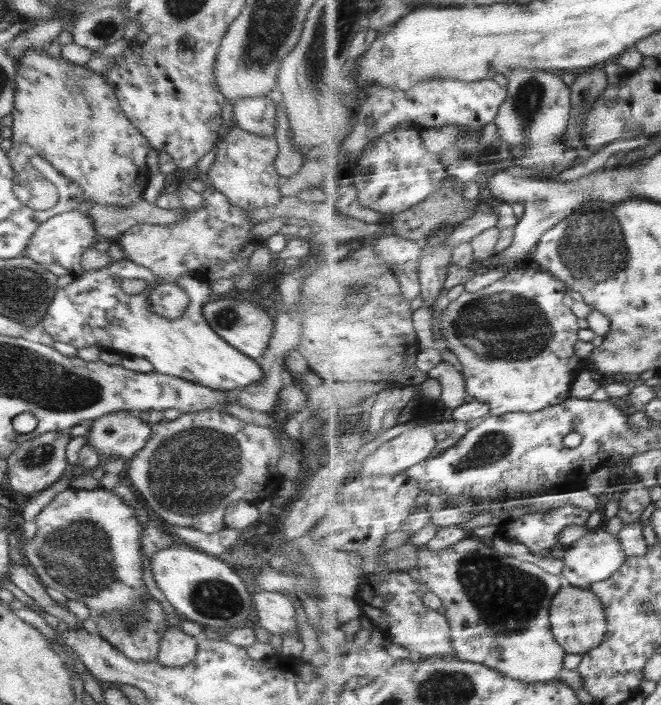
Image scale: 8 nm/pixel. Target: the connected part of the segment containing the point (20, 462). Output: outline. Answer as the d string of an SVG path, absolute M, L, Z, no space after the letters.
M46 432L19 444L7 458L7 478L10 488L23 497L33 498L60 480L70 467L66 460L66 445L70 439L70 434Z

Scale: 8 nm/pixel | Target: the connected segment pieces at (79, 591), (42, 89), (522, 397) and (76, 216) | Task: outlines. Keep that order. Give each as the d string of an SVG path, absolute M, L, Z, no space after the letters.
M69 487L64 492L60 492L50 504L39 512L35 517L35 522L37 525L35 536L28 542L20 542L20 546L26 565L44 586L60 590L68 599L84 602L91 611L102 611L102 613L118 611L118 614L134 613L134 615L140 615L140 613L146 611L146 608L144 608L144 599L150 593L144 584L144 580L142 580L141 540L139 539L139 534L142 534L142 524L140 524L138 518L135 516L134 510L127 506L120 497L100 487L94 490L80 490Z
M44 56L44 74L32 80L32 74L19 72L16 77L16 94L12 129L12 146L8 150L12 171L15 171L14 184L24 186L24 170L32 156L40 156L52 163L60 174L72 183L78 183L84 191L83 200L102 205L132 207L132 203L144 198L144 190L150 178L146 157L150 150L148 139L140 132L122 111L116 89L104 79L104 73L89 69L62 58Z
M542 268L514 269L504 278L480 289L476 292L468 292L464 290L457 299L446 302L444 315L440 317L442 320L442 332L444 338L448 340L449 350L460 360L460 367L468 386L468 393L475 400L486 402L491 405L491 414L495 416L503 416L509 412L538 412L546 408L551 408L556 404L563 404L571 399L572 385L580 372L576 372L576 368L582 364L582 358L577 353L577 344L581 341L578 332L578 316L572 312L570 306L564 304L564 298L570 294L570 288L567 282L560 280L550 271L544 271Z
M80 209L70 210L52 216L36 228L34 236L28 240L28 248L24 256L46 266L46 264L60 264L73 276L82 272L82 254L99 240L98 233L94 229L94 223L90 215L80 211Z

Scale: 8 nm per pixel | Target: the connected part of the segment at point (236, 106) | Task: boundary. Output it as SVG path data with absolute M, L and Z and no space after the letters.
M269 95L244 97L232 101L234 121L254 136L272 136L275 132L276 107Z

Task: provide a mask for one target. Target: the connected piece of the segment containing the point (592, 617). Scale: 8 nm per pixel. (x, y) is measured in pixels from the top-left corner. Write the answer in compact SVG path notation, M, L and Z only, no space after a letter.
M568 584L552 603L552 628L559 644L568 653L588 653L603 644L608 634L608 614L603 600L592 590Z

